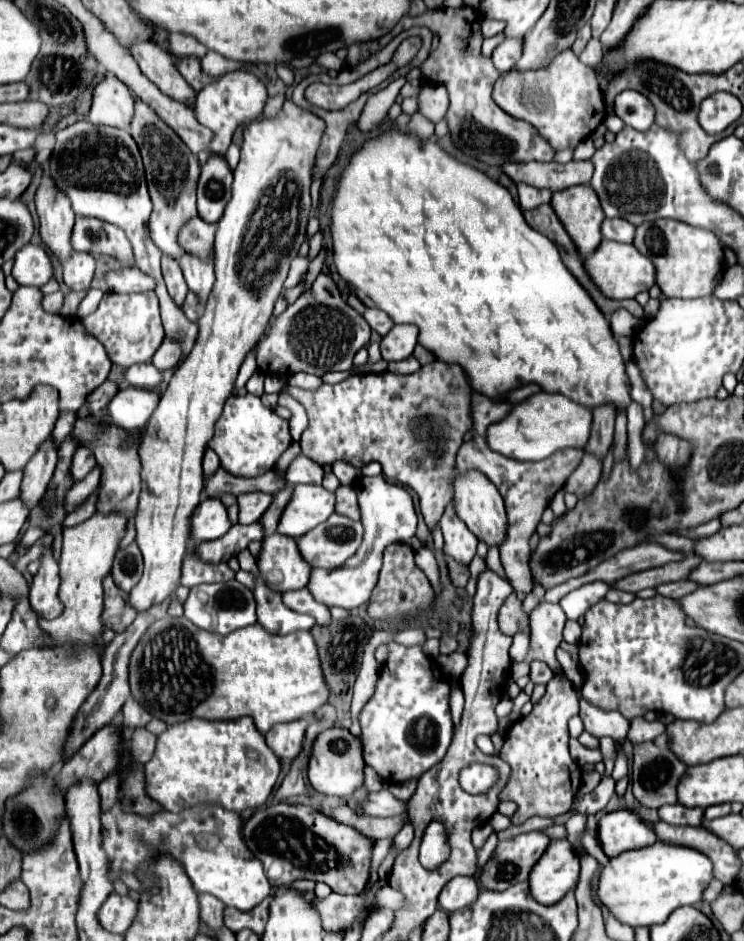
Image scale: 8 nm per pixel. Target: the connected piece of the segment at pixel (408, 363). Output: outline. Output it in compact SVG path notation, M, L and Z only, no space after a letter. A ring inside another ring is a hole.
M408 357L408 359L404 359L404 361L392 361L392 363L388 363L388 371L392 371L392 373L414 373L414 371L418 371L420 369L420 363L418 361L414 361L414 357Z

